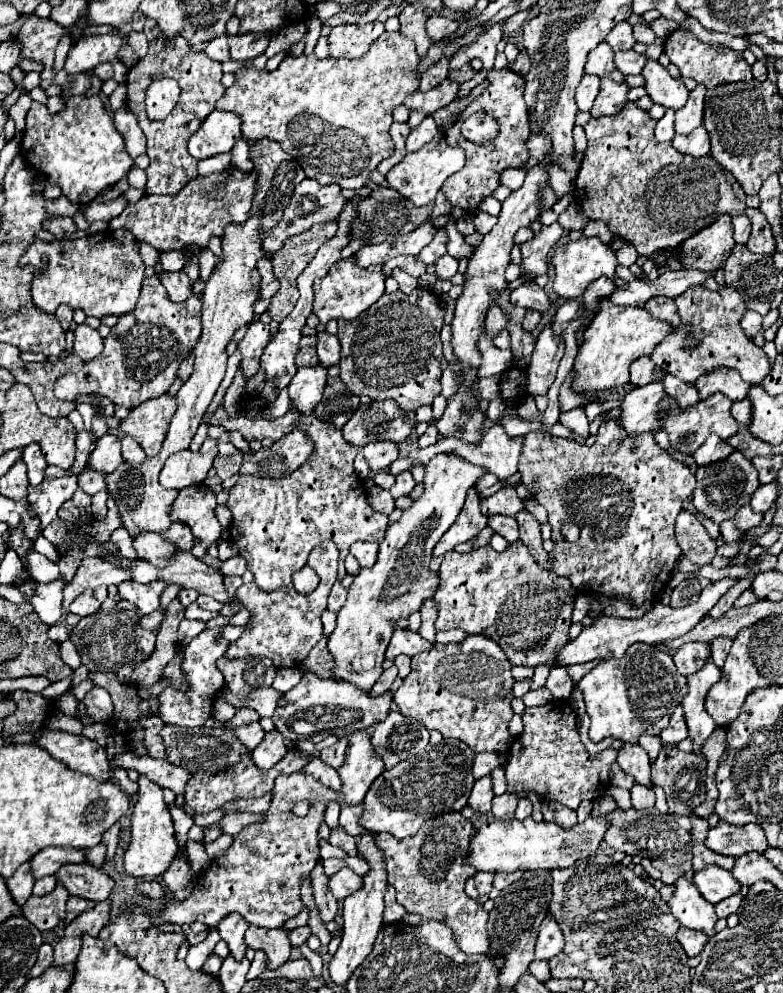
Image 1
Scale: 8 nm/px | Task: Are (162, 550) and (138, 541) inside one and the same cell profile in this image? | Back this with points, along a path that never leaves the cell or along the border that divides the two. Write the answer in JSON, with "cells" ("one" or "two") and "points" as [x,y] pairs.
{"cells":"one","points":[[150,548]]}

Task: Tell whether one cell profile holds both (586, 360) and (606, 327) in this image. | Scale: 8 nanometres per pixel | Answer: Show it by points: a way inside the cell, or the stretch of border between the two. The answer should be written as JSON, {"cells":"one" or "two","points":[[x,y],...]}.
{"cells":"one","points":[[598,345]]}

